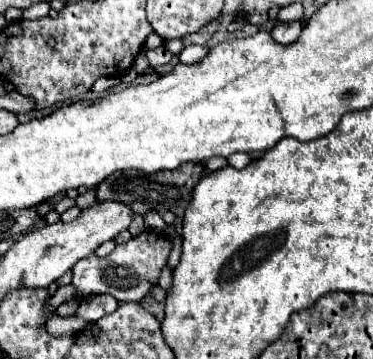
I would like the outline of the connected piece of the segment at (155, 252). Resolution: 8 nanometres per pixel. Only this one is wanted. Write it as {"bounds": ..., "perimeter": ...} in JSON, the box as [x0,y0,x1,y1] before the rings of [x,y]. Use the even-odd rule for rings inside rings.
{"bounds":[70,231,172,303],"perimeter":[[[144,231],[138,237],[132,237],[128,243],[116,245],[114,251],[108,257],[96,257],[88,255],[84,257],[74,269],[72,269],[72,287],[74,295],[70,301],[82,301],[92,295],[102,295],[108,293],[116,297],[120,303],[122,301],[140,301],[150,287],[158,281],[160,269],[166,265],[168,255],[170,255],[172,243],[168,241],[166,235],[158,235],[156,231]]]}

